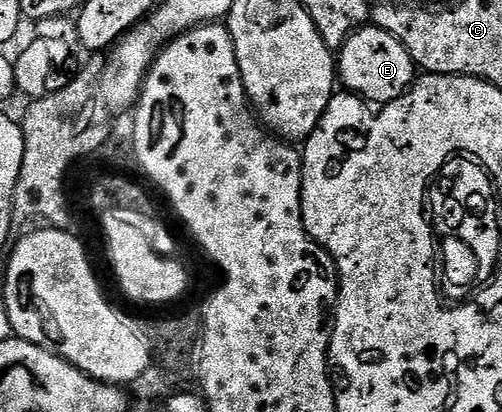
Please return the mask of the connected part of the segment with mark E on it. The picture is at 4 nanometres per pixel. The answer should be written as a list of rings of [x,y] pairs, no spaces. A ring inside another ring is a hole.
[[[372,23],[357,29],[345,40],[336,58],[339,81],[348,92],[369,103],[384,103],[402,97],[413,88],[415,66],[407,47]]]

